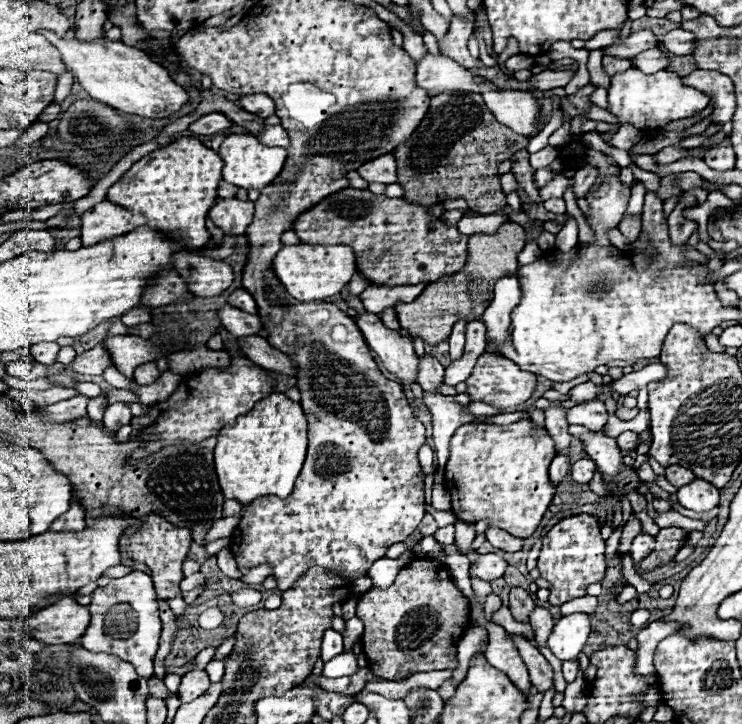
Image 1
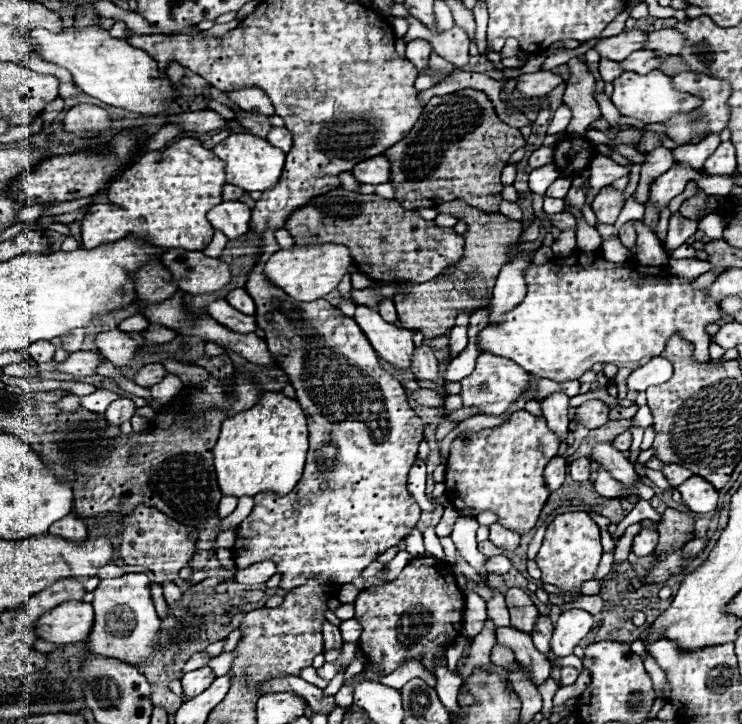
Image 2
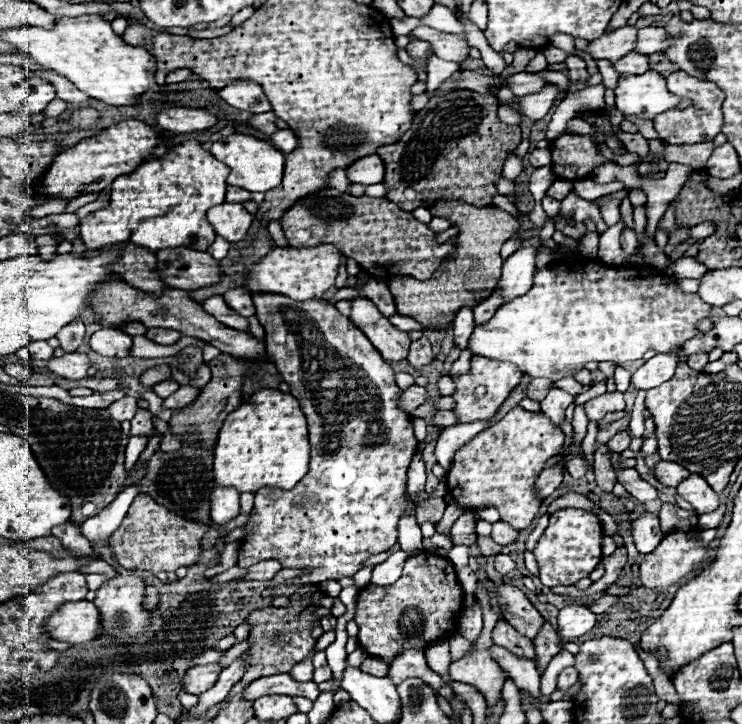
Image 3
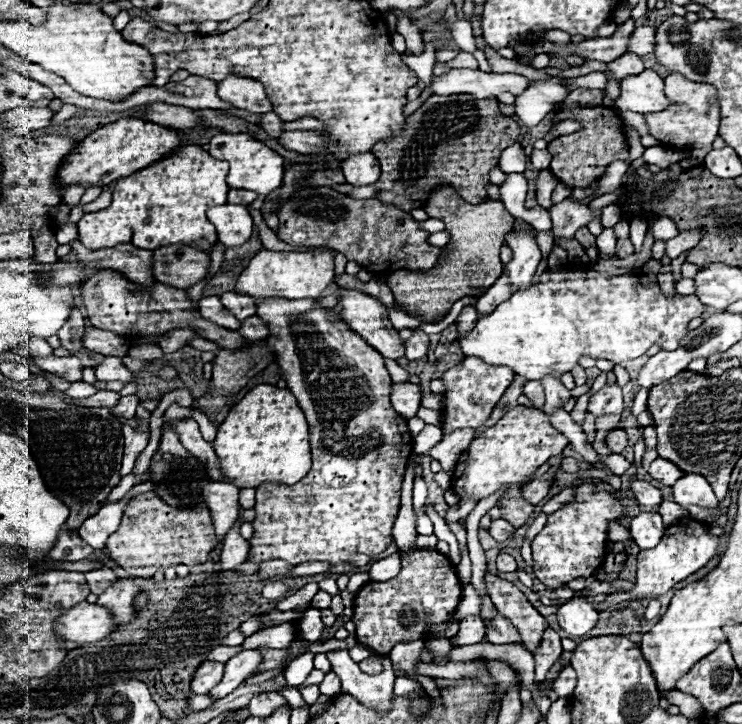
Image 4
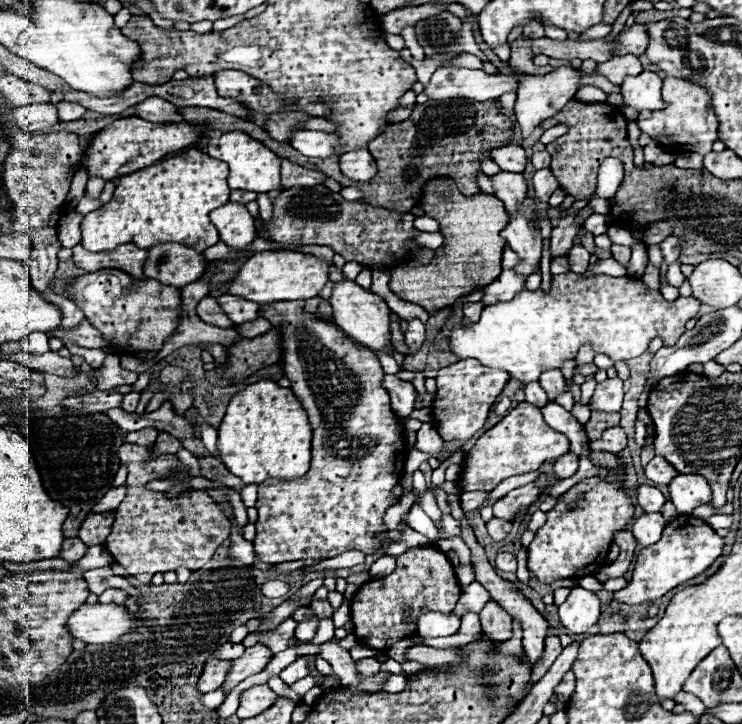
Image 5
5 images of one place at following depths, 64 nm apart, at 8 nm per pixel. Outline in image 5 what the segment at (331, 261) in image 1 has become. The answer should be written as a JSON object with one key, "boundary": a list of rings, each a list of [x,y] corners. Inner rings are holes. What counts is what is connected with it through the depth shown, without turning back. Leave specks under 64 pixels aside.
{"boundary":[[[260,252],[254,254],[238,272],[236,280],[230,286],[230,294],[252,300],[260,306],[280,300],[308,300],[320,294],[324,284],[328,282],[330,266],[328,262],[302,252]]]}

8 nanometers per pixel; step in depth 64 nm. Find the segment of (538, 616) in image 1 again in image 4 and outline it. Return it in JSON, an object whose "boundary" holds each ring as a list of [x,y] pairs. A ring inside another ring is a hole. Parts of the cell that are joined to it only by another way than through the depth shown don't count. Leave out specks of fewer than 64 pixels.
{"boundary":[[[546,628],[546,632],[542,634],[542,642],[540,646],[534,650],[534,660],[536,660],[536,682],[542,682],[546,672],[550,670],[550,666],[560,658],[562,654],[562,644],[560,644],[560,636],[558,632],[554,632],[552,628]]]}

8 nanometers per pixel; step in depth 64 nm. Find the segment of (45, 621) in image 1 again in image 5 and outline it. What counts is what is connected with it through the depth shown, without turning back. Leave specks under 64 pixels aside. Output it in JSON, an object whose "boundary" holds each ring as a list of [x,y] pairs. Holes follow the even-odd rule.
{"boundary":[[[82,604],[66,620],[70,636],[86,644],[108,644],[134,630],[138,620],[116,604]]]}

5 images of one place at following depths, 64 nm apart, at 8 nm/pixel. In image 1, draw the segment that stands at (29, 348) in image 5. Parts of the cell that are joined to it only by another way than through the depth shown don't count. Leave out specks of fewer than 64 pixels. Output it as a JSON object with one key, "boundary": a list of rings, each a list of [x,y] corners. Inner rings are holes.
{"boundary":[[[32,344],[30,354],[40,364],[54,364],[56,358],[58,358],[60,348],[62,348],[60,344]]]}

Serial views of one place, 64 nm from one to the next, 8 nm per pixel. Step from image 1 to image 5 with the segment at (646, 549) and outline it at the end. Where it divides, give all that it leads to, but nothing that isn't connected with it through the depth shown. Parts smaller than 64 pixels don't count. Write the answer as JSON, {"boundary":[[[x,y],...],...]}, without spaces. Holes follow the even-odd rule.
{"boundary":[[[646,512],[642,514],[640,518],[634,520],[632,524],[632,532],[634,532],[634,538],[638,540],[638,544],[642,546],[650,546],[650,544],[656,544],[662,536],[662,530],[666,528],[666,520],[662,518],[662,514],[658,512]]]}

